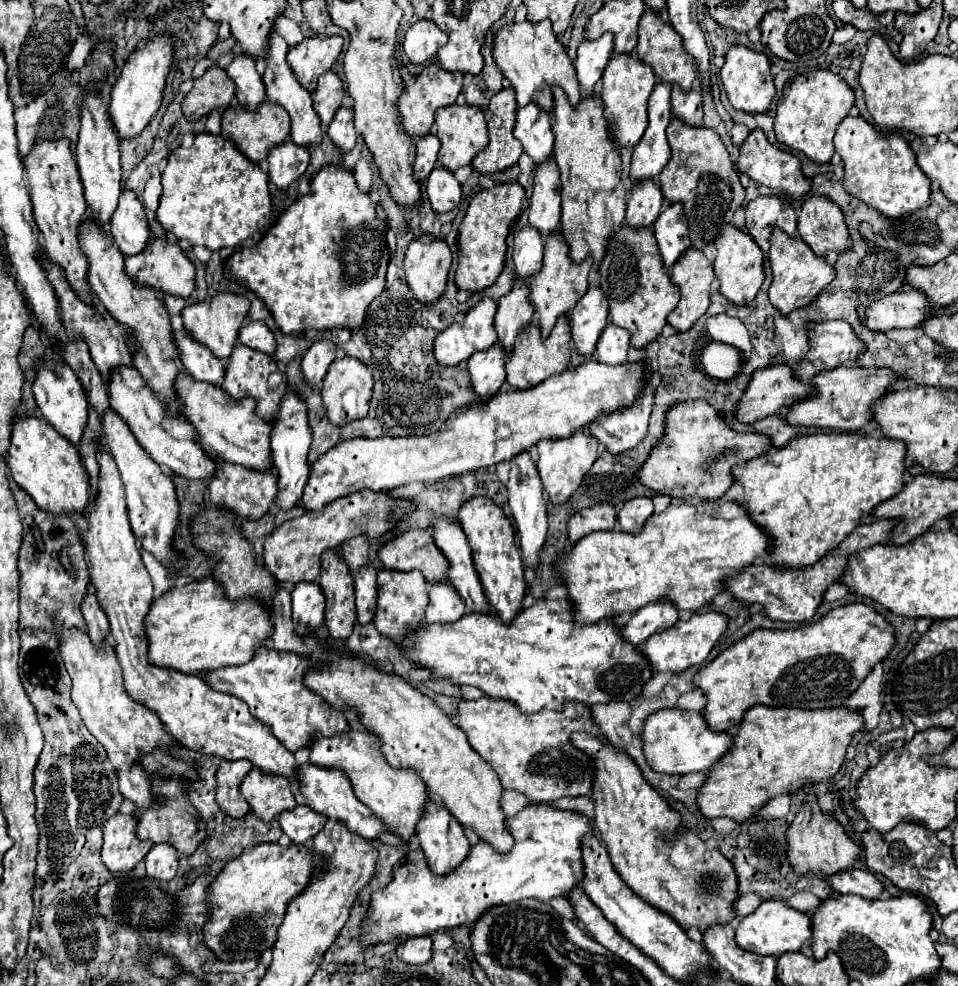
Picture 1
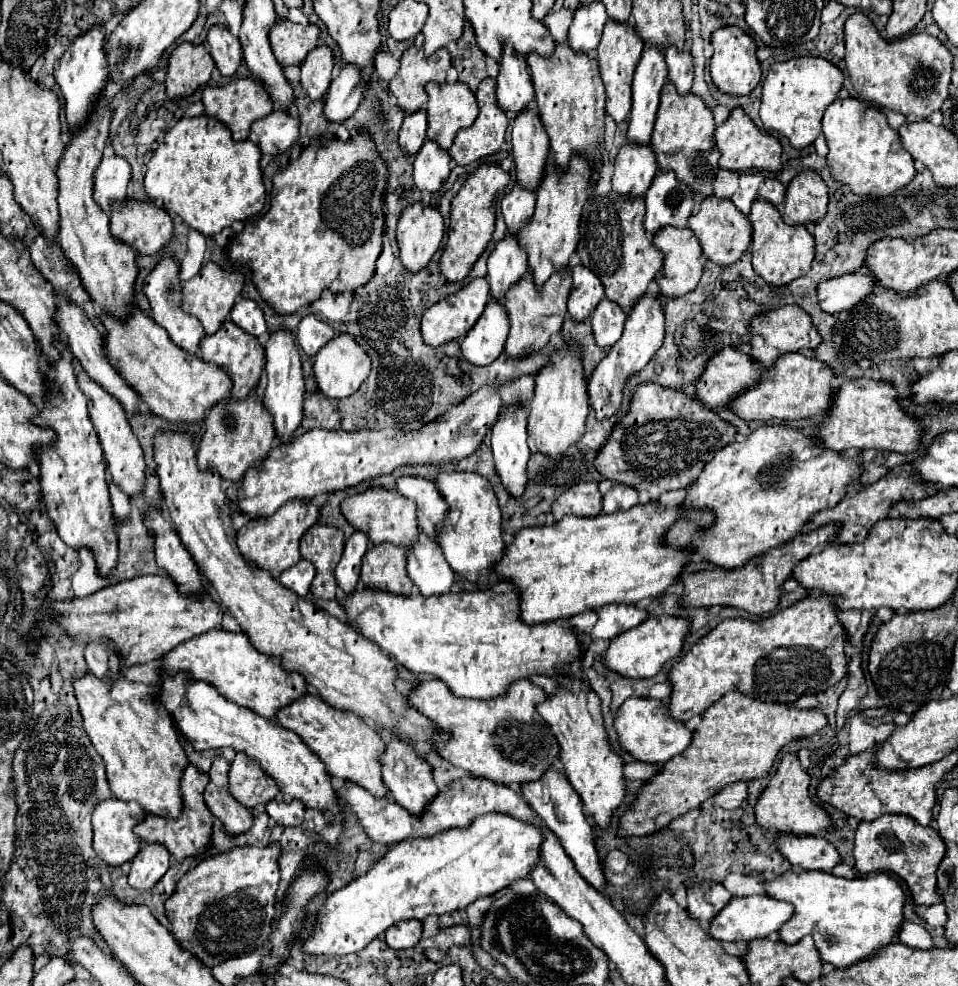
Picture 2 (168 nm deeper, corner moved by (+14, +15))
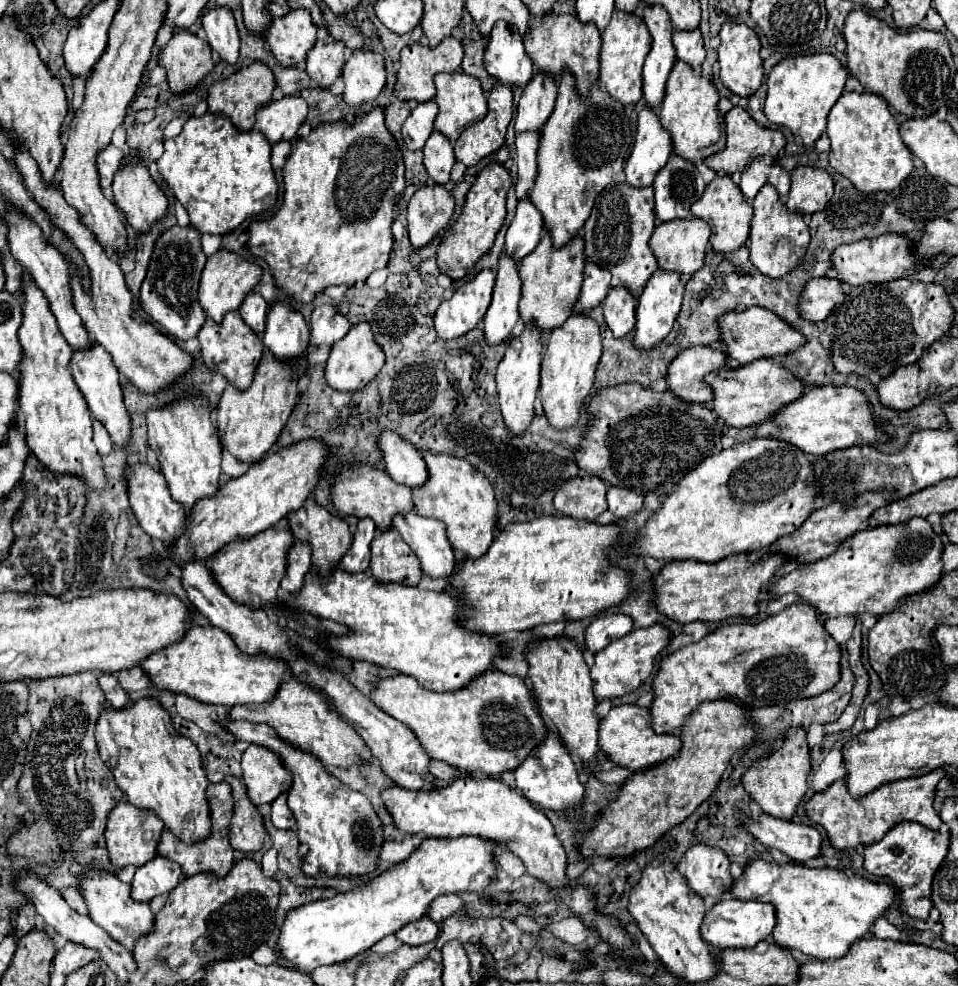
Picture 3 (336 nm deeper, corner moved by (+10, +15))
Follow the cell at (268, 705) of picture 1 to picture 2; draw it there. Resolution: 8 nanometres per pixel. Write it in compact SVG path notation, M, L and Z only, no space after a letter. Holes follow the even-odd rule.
M224 629L208 631L172 649L164 657L164 663L166 663L164 671L168 673L188 671L192 673L194 679L210 681L226 699L256 711L264 719L274 719L278 715L278 709L306 695L306 681L296 679L296 675L284 673L278 667L276 657L258 653L250 645L246 633L230 633Z

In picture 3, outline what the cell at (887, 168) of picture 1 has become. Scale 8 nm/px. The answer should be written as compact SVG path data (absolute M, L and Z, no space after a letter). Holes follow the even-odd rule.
M844 93L836 101L836 105L832 107L832 111L828 115L826 133L828 133L830 143L832 143L832 147L830 147L830 165L840 175L850 179L862 193L892 191L914 171L912 153L902 143L902 139L898 135L898 123L894 119L894 115L890 113L886 101L882 97L878 97L876 93Z

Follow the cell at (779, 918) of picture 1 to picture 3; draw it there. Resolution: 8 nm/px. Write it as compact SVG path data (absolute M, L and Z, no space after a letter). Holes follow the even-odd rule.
M728 899L728 901L716 903L710 911L706 911L704 923L702 923L702 939L708 945L716 947L718 951L728 947L754 947L758 941L768 939L774 925L776 925L774 905L760 903L760 901Z

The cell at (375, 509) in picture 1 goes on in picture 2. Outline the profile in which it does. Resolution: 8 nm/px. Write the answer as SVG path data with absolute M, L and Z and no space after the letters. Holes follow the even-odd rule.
M294 499L282 505L274 515L270 517L254 517L250 519L236 535L236 545L242 551L242 555L248 557L254 565L260 569L270 571L274 577L278 577L282 571L294 567L302 557L298 551L298 543L302 535L318 521L320 509L316 505L310 505L308 501Z

